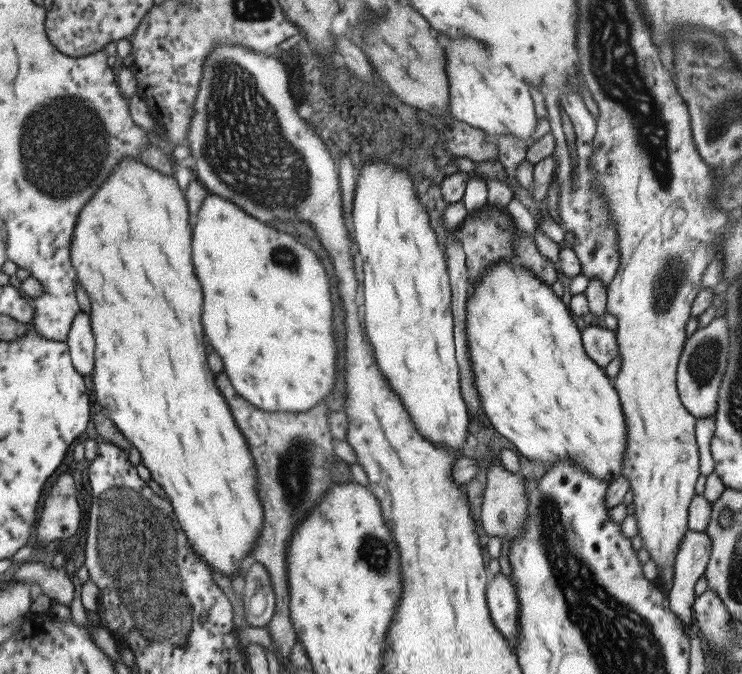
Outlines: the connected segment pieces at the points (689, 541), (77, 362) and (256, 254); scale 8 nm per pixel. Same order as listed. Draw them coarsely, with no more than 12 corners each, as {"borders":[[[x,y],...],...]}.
{"borders":[[[688,530],[675,554],[671,611],[692,626],[712,541]],[[88,313],[76,314],[65,343],[74,368],[94,370]],[[208,194],[191,257],[234,390],[336,384],[326,259]]]}

